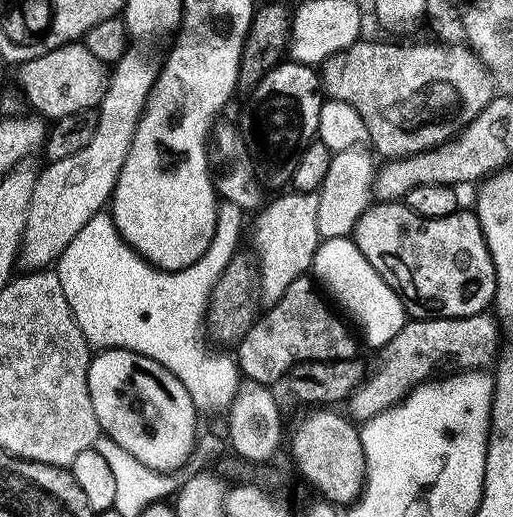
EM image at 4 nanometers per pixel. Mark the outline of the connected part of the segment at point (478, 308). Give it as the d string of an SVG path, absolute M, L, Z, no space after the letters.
M383 201L370 204L353 227L351 234L354 243L363 251L363 259L379 271L379 275L401 297L406 314L413 319L431 317L470 317L484 313L494 304L497 296L495 267L492 261L477 261L479 253L479 230L476 212L458 211L443 219L427 219L415 215L401 201Z

